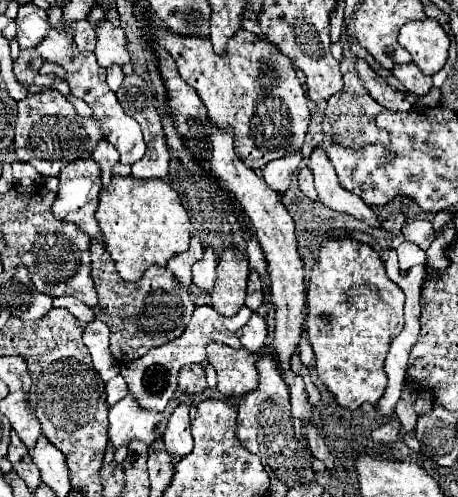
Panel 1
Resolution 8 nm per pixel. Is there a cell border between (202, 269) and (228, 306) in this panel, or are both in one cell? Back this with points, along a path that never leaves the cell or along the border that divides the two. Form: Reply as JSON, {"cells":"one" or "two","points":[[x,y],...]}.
{"cells":"two","points":[[209,294],[212,292],[212,289],[214,288],[214,283],[216,282],[218,255]]}

